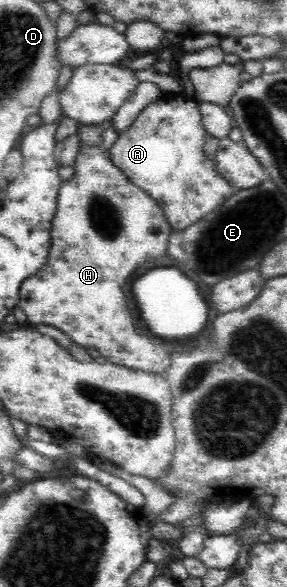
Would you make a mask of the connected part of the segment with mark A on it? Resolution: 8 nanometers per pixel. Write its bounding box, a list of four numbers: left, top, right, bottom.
[109,93,236,230]

